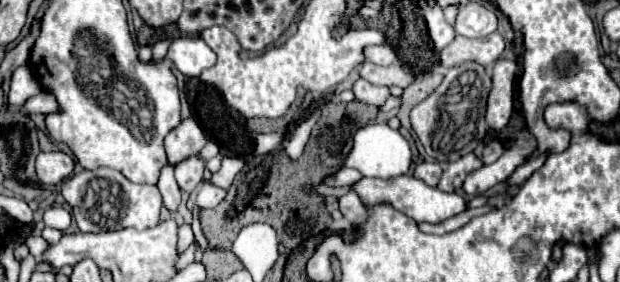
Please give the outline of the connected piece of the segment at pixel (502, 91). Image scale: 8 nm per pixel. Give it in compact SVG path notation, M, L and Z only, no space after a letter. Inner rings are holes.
M498 60L494 64L492 90L488 94L486 122L494 132L502 132L514 110L514 80L518 64L514 60Z

